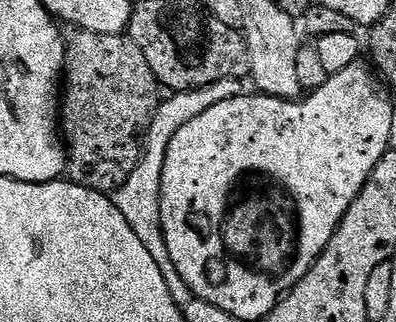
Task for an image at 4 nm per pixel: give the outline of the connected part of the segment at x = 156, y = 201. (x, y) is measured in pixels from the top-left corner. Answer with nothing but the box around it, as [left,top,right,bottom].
[112,78,254,306]

